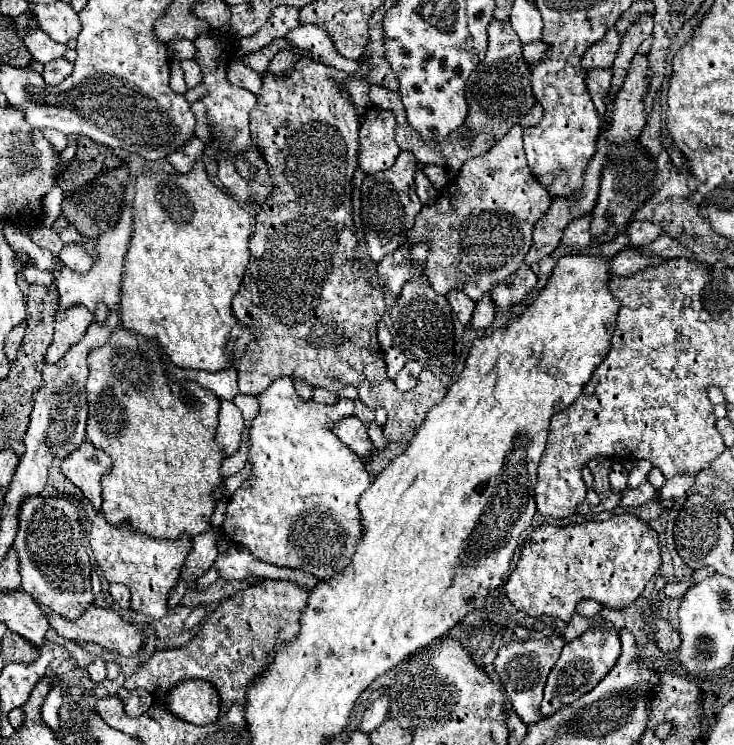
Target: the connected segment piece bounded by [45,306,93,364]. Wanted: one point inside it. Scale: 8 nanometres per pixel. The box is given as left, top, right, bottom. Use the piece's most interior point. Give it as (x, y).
(70, 325)

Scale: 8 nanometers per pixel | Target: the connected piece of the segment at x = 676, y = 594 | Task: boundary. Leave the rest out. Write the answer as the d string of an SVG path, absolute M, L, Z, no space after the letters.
M684 582L669 583L664 588L664 593L667 598L675 599L682 598L688 590L688 586Z

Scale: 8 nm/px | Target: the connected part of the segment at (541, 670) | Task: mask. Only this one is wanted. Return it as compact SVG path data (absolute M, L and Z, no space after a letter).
M549 636L549 638L511 642L497 650L497 658L493 662L495 672L499 674L505 686L505 692L513 704L513 710L521 718L523 724L533 724L543 718L539 712L539 704L543 700L543 688L545 688L549 670L559 660L561 648L563 648L563 638Z

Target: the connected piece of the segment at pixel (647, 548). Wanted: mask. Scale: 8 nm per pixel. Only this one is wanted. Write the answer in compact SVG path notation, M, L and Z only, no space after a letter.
M617 514L609 520L555 526L543 522L521 548L519 562L505 582L511 604L531 618L551 616L571 620L579 600L593 598L603 606L631 606L661 568L659 538L635 514Z

